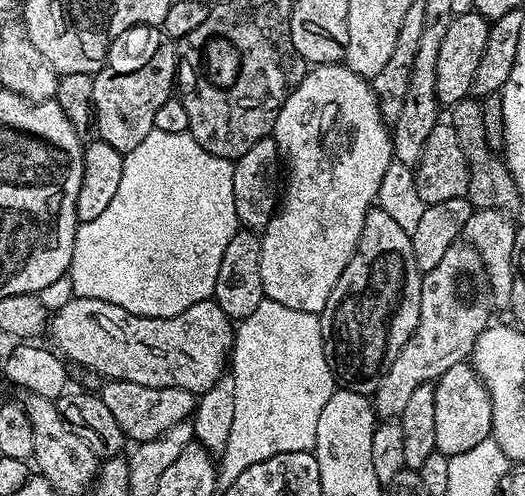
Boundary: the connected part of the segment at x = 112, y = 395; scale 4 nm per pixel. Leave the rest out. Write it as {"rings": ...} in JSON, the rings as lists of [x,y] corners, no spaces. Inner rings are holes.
{"rings":[[[111,379],[103,382],[104,390],[99,390],[98,396],[106,408],[110,410],[110,415],[114,415],[114,419],[118,423],[118,427],[122,427],[125,438],[131,439],[133,442],[149,441],[155,437],[161,437],[166,431],[170,431],[170,427],[174,427],[178,423],[189,420],[196,412],[197,394],[179,389],[178,387],[142,387],[142,383],[130,383],[129,381],[113,381]]]}

